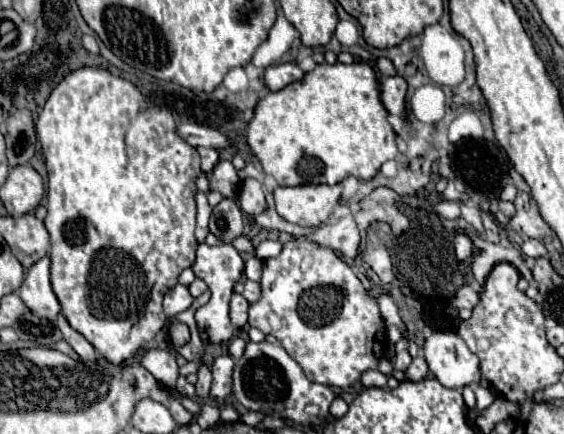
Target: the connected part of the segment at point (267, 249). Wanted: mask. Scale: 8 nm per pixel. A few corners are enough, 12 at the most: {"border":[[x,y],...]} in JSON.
{"border":[[265,240],[255,248],[257,258],[271,258],[281,252],[283,244]]}

